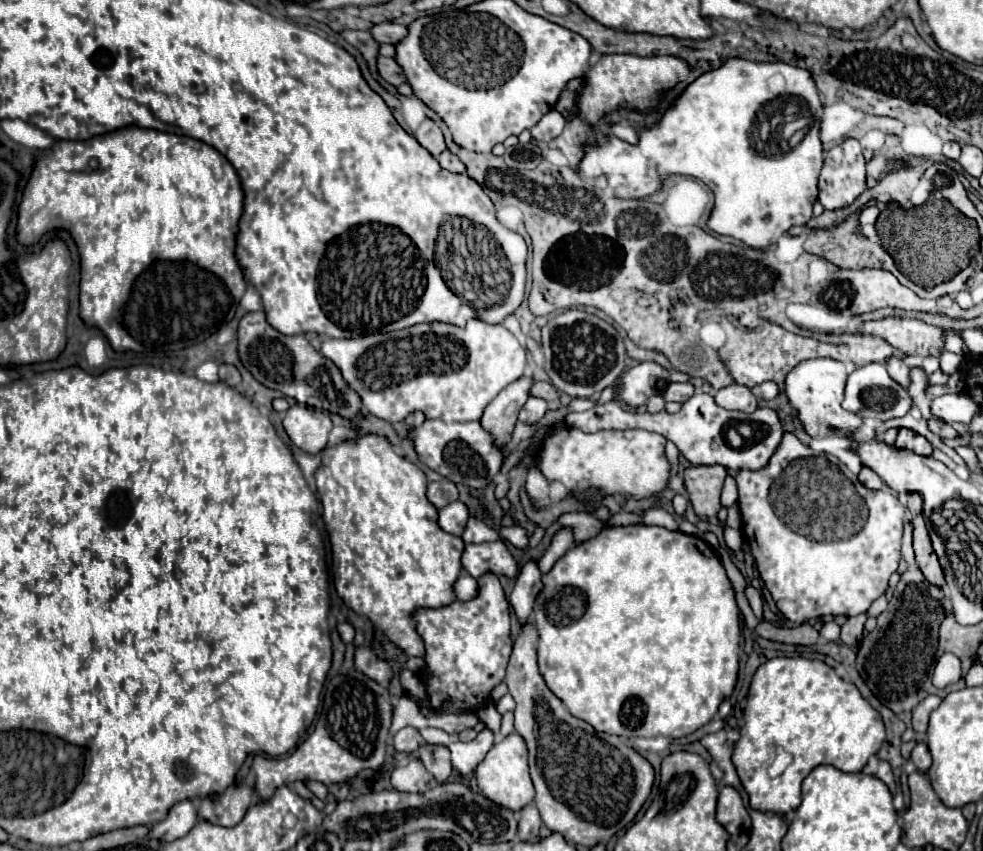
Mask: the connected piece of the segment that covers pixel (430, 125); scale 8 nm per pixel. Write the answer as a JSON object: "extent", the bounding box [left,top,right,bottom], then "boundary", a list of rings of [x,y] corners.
{"extent":[413,119,445,157],"boundary":[[[427,119],[419,125],[419,129],[413,133],[415,139],[427,147],[435,157],[439,157],[439,153],[445,149],[445,139],[443,139],[443,131],[439,129],[439,125],[433,119]]]}

